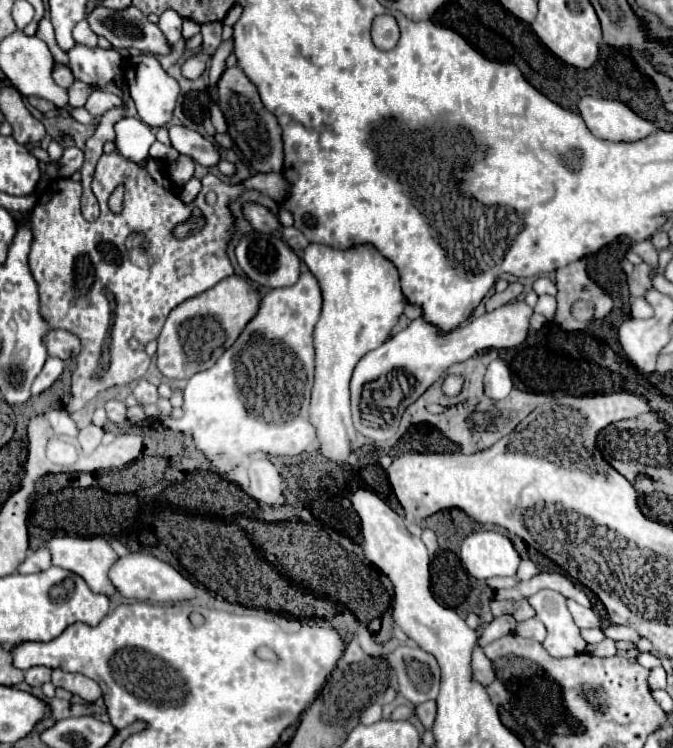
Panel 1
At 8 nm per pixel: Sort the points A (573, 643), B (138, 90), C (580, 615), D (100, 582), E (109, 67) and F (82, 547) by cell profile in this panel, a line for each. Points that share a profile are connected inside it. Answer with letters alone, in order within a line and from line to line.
A
B
C
D F
E

